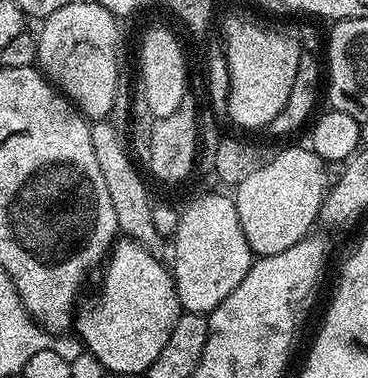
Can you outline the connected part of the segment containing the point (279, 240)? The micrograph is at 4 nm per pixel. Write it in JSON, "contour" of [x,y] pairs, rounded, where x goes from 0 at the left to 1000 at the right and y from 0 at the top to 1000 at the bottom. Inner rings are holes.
{"contour":[[[837,386],[774,392],[755,413],[734,410],[715,439],[641,489],[649,598],[660,598],[690,680],[758,672],[842,622],[848,603],[840,601],[864,590],[889,505],[883,442],[886,426],[867,421]]]}

